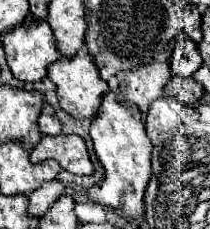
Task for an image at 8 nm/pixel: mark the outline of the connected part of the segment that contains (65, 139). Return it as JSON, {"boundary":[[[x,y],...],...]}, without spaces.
{"boundary":[[[43,135],[41,141],[33,147],[29,159],[33,163],[55,159],[65,171],[75,175],[91,175],[95,171],[87,153],[87,145],[79,135]]]}

